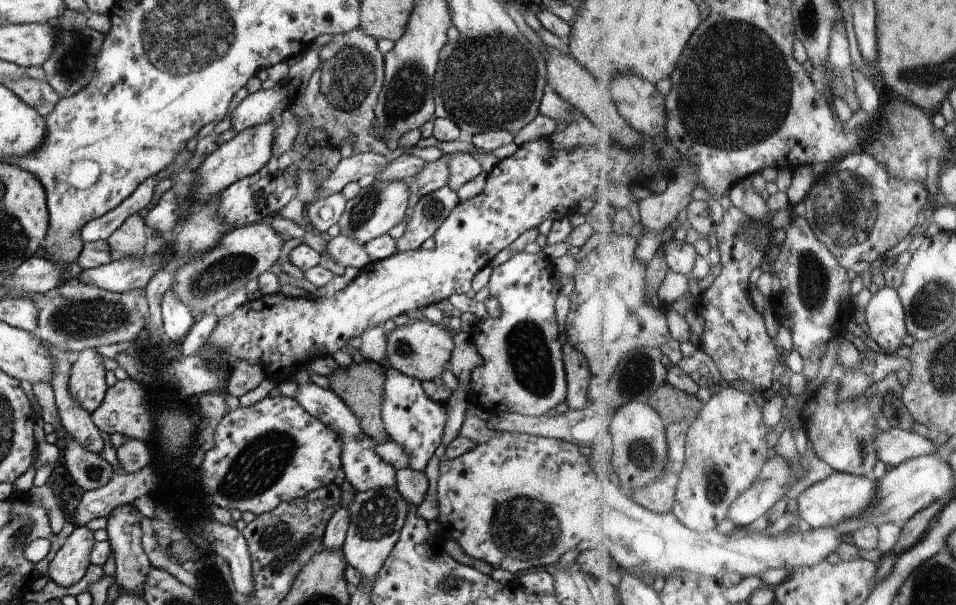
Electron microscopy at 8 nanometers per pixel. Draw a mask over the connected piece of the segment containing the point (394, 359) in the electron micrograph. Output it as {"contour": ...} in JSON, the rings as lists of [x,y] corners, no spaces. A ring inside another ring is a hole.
{"contour":[[[428,319],[410,320],[387,335],[387,356],[391,368],[400,371],[419,381],[433,380],[440,376],[451,362],[451,352],[454,348],[454,333],[446,327],[437,326]]]}

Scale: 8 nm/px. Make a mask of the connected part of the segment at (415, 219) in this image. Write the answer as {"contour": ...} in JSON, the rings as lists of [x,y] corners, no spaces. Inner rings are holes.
{"contour":[[[448,185],[418,200],[409,216],[405,232],[397,238],[397,252],[419,249],[424,240],[434,236],[448,213],[459,203],[457,194]]]}

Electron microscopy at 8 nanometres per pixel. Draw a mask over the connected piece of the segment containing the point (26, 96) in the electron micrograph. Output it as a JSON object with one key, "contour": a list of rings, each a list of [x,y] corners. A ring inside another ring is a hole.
{"contour":[[[24,77],[20,80],[4,79],[3,85],[8,87],[24,104],[36,109],[45,117],[61,99],[59,94],[44,81]]]}

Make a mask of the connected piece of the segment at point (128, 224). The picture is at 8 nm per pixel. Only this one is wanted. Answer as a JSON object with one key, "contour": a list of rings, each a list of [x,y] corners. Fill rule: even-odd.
{"contour":[[[143,213],[133,214],[126,222],[112,233],[107,240],[111,250],[111,260],[124,257],[142,257],[148,240],[148,230],[143,221]]]}

